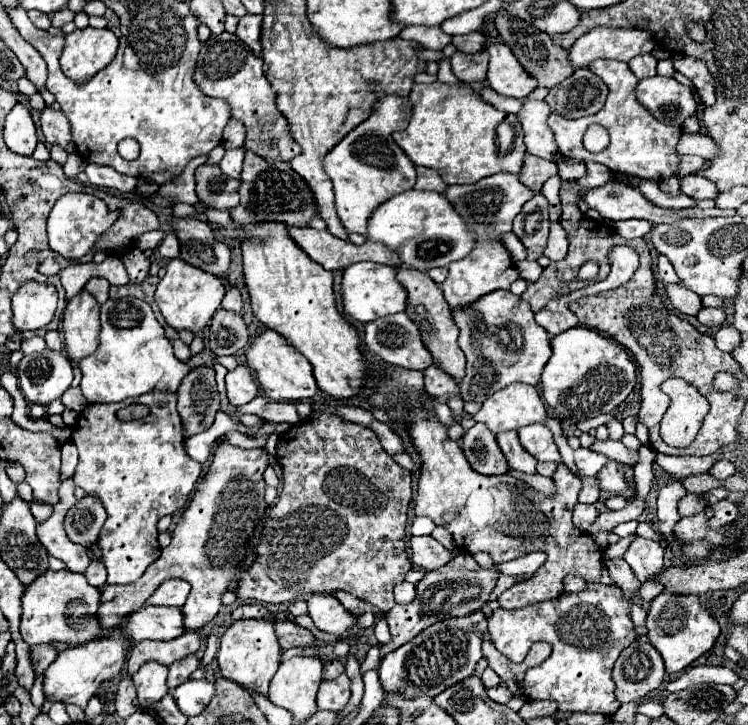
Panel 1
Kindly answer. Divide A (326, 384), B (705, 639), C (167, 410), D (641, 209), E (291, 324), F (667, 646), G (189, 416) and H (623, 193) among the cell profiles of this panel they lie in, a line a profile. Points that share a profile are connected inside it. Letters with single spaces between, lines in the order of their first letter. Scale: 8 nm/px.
A E
B F
C
D H
G

